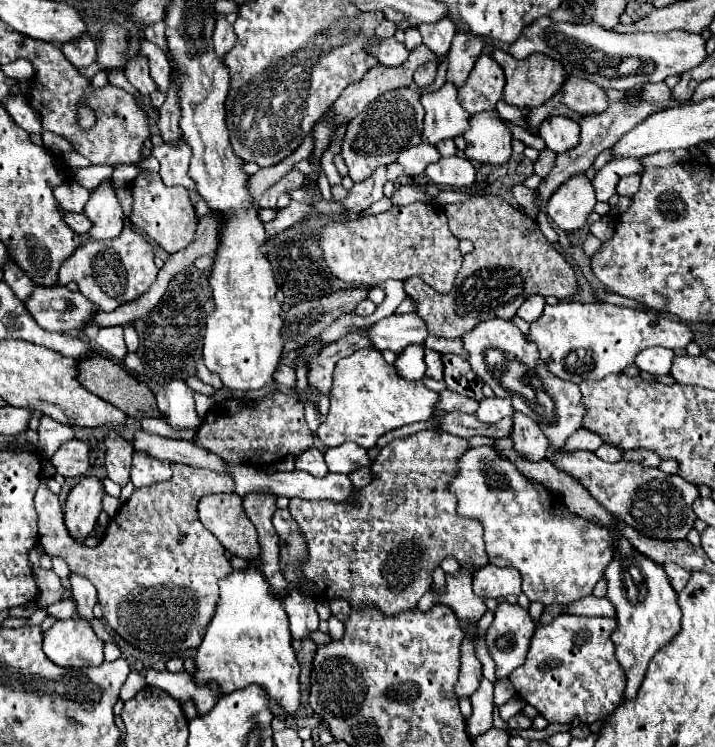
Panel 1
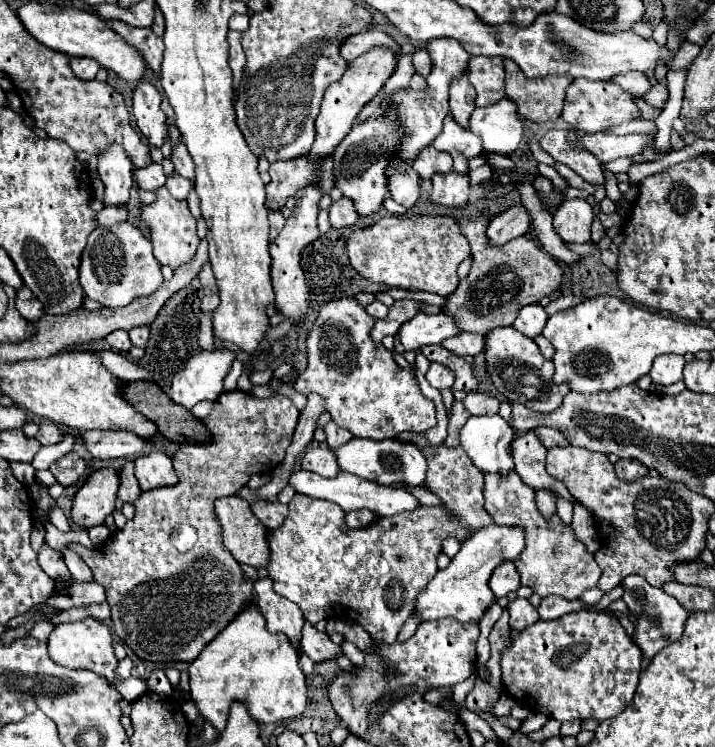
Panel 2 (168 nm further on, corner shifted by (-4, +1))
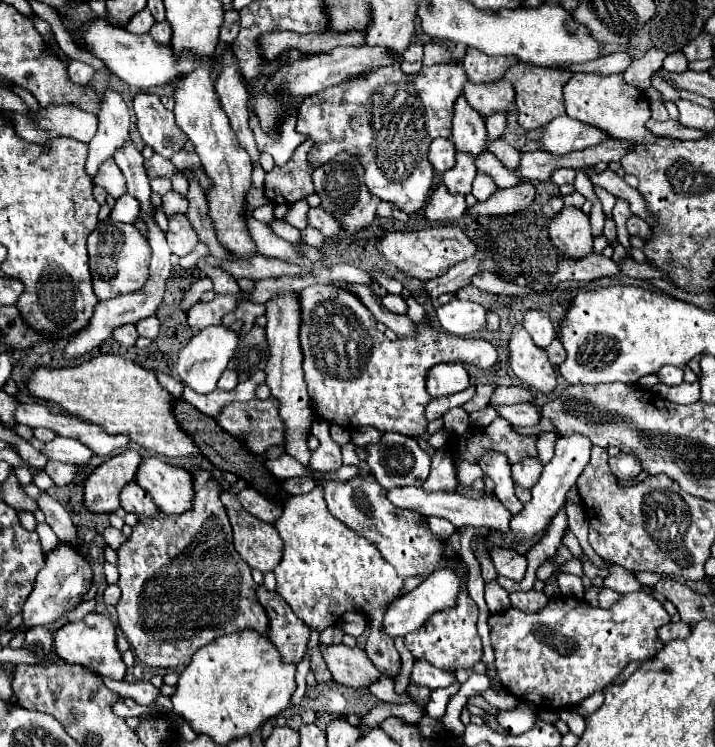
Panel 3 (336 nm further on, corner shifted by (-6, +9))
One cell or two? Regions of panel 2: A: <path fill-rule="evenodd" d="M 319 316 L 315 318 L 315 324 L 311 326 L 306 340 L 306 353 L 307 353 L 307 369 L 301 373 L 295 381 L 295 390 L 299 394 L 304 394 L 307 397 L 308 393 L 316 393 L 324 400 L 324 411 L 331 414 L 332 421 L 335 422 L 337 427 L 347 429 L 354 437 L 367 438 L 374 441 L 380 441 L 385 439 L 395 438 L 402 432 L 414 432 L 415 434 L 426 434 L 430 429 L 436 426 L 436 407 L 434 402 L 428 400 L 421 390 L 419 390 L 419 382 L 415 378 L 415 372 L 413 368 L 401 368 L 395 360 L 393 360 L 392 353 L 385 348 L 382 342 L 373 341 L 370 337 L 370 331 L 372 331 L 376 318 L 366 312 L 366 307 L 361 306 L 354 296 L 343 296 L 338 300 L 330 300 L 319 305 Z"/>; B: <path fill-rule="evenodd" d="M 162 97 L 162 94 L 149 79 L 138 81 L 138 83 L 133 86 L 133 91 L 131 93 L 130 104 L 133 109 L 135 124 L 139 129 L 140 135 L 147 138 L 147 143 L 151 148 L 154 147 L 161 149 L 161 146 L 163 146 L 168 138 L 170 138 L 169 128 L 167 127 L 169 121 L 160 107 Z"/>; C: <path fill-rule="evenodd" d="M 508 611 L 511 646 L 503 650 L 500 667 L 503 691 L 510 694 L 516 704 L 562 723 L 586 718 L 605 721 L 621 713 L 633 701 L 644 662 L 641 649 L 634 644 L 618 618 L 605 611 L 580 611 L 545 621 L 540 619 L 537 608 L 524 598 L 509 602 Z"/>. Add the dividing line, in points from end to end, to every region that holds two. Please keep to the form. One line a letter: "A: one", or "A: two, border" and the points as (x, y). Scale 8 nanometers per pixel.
A: one
B: one
C: two, border (539, 619), (523, 629), (512, 629)

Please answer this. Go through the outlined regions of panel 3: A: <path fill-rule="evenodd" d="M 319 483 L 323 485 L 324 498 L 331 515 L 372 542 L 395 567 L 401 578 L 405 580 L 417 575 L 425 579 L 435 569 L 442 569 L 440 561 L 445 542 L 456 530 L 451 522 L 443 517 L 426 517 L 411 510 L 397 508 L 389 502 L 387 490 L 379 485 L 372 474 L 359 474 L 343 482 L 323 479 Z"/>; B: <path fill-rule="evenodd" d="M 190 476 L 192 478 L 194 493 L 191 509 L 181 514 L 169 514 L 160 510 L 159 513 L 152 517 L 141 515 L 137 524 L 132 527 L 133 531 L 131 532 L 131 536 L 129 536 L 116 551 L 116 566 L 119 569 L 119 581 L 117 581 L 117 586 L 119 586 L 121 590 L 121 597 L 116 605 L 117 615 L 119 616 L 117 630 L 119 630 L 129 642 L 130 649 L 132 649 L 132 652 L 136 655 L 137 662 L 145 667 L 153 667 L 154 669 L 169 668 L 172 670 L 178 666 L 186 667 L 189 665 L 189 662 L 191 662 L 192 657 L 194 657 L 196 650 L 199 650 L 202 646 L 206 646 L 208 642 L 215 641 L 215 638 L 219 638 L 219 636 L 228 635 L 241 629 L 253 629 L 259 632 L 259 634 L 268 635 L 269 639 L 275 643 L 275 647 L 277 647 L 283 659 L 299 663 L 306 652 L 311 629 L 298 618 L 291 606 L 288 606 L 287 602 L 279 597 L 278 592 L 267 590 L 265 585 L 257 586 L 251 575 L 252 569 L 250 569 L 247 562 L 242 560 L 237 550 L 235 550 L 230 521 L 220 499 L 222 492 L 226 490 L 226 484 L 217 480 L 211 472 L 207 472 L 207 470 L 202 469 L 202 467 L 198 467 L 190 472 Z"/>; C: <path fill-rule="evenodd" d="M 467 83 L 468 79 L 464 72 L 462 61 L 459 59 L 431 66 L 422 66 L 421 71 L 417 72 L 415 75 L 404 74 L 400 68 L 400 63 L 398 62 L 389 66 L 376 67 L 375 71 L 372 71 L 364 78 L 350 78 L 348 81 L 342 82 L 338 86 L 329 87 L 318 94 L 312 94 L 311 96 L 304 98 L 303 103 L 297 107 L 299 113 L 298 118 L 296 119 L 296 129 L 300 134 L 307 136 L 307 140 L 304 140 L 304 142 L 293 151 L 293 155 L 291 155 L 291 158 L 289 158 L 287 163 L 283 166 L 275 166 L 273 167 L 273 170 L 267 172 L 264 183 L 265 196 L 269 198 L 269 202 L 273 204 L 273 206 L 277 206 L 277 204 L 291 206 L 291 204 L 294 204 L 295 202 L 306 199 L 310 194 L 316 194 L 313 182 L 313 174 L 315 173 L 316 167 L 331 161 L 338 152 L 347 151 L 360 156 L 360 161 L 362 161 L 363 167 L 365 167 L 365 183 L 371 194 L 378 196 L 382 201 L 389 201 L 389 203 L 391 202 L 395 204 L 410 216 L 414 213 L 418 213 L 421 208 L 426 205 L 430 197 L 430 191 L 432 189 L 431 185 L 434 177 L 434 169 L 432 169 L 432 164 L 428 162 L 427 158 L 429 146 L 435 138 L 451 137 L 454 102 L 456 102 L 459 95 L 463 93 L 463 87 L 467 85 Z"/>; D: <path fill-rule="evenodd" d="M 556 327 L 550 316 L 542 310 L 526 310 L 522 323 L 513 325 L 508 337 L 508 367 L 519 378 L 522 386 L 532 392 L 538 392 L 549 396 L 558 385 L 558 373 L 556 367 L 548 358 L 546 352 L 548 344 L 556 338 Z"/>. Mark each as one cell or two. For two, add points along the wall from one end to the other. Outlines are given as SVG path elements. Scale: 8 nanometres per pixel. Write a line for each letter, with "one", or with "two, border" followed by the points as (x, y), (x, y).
A: two, border (427, 517), (426, 524), (428, 529), (444, 542)
B: two, border (257, 586), (255, 588), (255, 595), (266, 614), (268, 634)
C: two, border (307, 139), (309, 138), (314, 143), (308, 160), (315, 167)
D: two, border (522, 323), (521, 325), (532, 340), (545, 349)

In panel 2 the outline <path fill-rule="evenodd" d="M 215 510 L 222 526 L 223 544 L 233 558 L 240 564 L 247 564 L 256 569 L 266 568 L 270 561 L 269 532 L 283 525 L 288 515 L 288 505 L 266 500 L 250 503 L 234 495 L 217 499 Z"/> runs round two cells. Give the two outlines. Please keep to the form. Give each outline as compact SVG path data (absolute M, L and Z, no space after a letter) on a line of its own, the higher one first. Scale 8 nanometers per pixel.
M227 496L217 499L215 510L222 526L222 540L227 550L240 564L253 568L266 568L270 561L270 546L268 544L268 528L252 514L250 502L240 496Z
M257 500L250 503L250 508L252 514L268 528L269 532L282 526L288 515L288 505L278 501Z

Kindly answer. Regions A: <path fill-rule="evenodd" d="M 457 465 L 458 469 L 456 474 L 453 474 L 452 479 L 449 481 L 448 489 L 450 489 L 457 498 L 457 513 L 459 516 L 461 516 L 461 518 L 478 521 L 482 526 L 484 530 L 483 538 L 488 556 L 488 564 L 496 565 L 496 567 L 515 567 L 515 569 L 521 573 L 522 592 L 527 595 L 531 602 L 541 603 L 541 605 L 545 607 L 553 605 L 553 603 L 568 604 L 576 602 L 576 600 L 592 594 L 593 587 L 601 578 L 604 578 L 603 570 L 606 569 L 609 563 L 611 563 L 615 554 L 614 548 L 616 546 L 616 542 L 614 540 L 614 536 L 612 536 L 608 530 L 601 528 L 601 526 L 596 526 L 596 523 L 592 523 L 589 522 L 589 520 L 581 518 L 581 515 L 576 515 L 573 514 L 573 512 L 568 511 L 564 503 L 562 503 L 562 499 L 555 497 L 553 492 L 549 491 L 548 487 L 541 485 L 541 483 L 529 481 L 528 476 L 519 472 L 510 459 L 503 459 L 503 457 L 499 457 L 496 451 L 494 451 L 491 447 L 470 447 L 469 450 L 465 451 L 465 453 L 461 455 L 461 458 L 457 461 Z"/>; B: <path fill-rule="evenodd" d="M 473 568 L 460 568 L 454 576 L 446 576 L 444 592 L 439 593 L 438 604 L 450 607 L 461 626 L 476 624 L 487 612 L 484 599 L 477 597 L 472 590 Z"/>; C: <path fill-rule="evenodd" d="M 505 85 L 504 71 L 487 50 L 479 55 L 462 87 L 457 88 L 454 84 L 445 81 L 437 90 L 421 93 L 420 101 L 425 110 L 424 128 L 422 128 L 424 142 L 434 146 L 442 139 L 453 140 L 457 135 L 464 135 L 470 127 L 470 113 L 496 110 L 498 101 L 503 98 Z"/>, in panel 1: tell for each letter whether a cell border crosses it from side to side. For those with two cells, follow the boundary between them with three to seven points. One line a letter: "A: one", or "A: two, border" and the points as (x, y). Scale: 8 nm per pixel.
A: one
B: one
C: two, border (458, 88), (457, 100), (469, 113)

